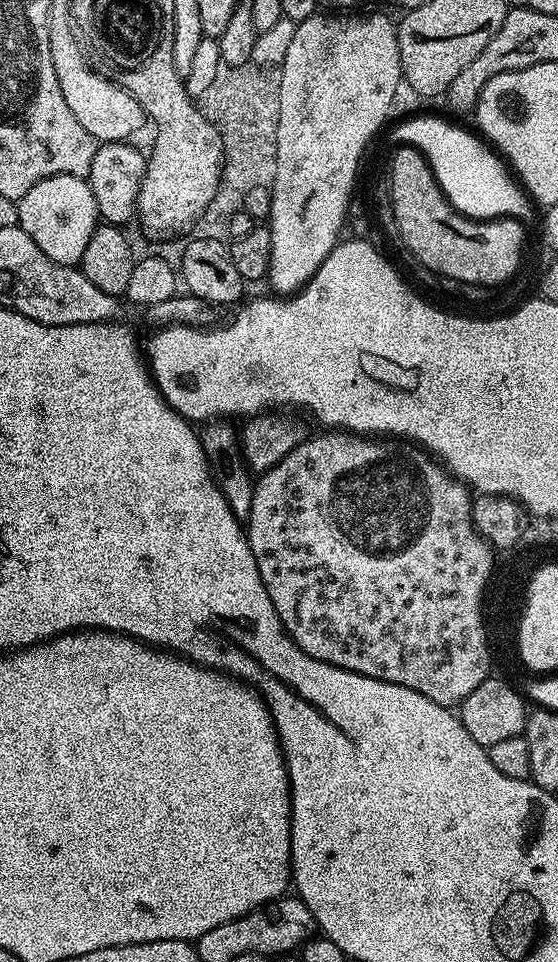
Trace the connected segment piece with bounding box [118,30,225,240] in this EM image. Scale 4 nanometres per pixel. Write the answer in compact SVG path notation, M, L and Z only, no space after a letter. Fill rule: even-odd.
M171 31L160 35L160 41L152 53L136 68L129 68L119 77L118 83L124 91L130 93L139 102L145 117L157 128L156 141L152 144L144 165L142 186L136 199L136 216L140 224L152 236L160 240L172 240L175 236L188 234L214 198L218 188L220 172L223 170L225 155L224 139L221 132L200 112L197 101L189 96L184 81L174 66L174 38Z

